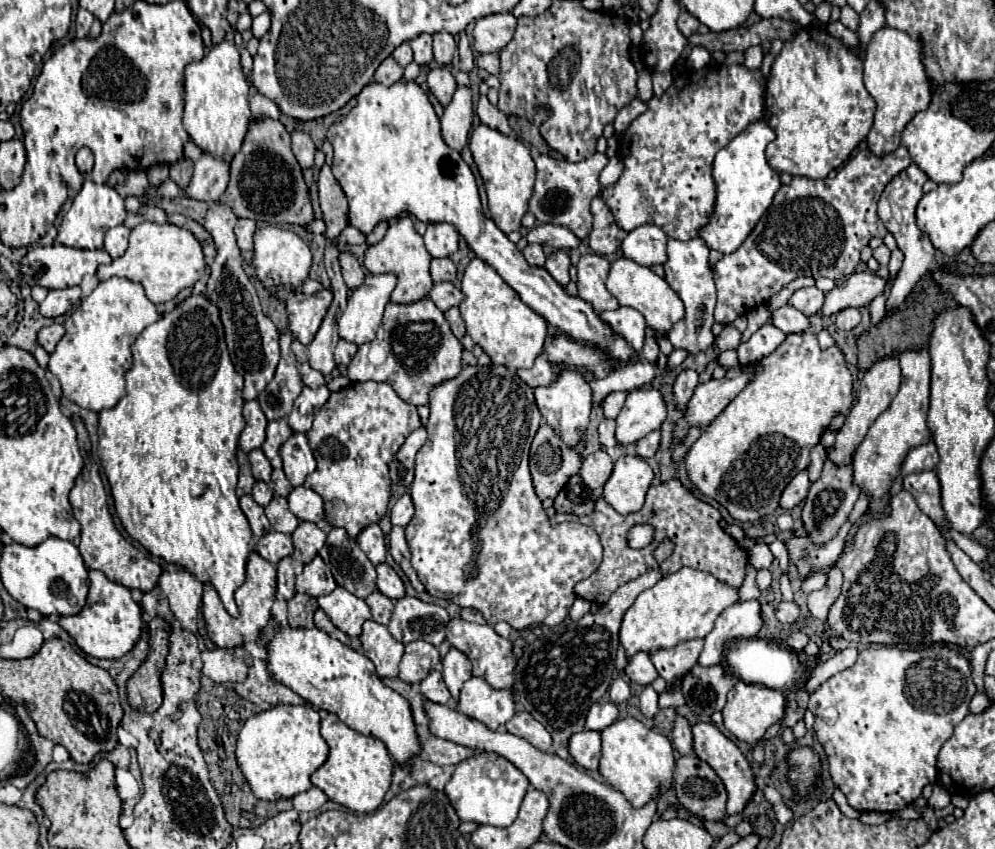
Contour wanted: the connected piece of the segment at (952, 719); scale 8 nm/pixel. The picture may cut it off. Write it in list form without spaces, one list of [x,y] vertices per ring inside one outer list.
[[[935,643],[923,651],[915,651],[915,649],[899,649],[895,645],[869,645],[865,649],[859,651],[859,657],[855,661],[855,665],[851,665],[849,669],[833,675],[831,679],[827,679],[823,685],[817,687],[817,691],[811,693],[809,697],[809,711],[815,715],[815,725],[813,731],[819,739],[819,743],[823,745],[825,753],[827,753],[827,761],[829,761],[829,771],[831,777],[835,781],[835,785],[845,793],[849,805],[857,811],[881,811],[881,813],[895,813],[907,805],[911,805],[923,791],[925,785],[933,785],[937,783],[937,757],[939,751],[943,747],[943,743],[951,737],[951,731],[957,723],[961,723],[967,715],[969,715],[969,701],[973,699],[973,695],[977,693],[977,687],[973,683],[973,673],[971,673],[971,663],[967,657],[963,657],[959,651],[955,651],[953,647],[947,647],[943,643]]]

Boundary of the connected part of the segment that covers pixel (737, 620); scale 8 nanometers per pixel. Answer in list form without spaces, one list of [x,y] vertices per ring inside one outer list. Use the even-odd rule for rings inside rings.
[[[757,599],[735,603],[727,607],[715,621],[715,629],[705,637],[705,649],[699,657],[699,665],[719,665],[723,659],[723,645],[731,639],[755,637],[763,627],[761,603]]]

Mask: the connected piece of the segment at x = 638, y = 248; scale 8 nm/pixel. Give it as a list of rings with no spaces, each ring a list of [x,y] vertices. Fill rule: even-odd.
[[[643,225],[625,237],[621,249],[627,259],[637,261],[639,265],[663,265],[667,263],[667,239],[669,237],[661,227]]]

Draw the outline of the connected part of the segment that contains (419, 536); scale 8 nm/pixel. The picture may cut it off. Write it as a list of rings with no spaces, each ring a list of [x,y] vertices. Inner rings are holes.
[[[463,365],[461,373],[457,377],[447,379],[447,381],[433,387],[433,391],[429,395],[429,407],[431,407],[431,415],[429,415],[429,421],[425,427],[429,433],[429,439],[417,453],[415,481],[411,483],[411,497],[413,497],[413,505],[415,505],[415,515],[413,515],[411,523],[405,527],[407,543],[411,549],[411,565],[417,571],[419,581],[425,585],[427,593],[433,599],[435,597],[437,599],[449,599],[449,601],[457,603],[459,607],[473,607],[473,609],[481,611],[481,615],[487,619],[489,625],[505,621],[511,625],[513,631],[523,631],[523,629],[529,629],[533,625],[549,625],[549,627],[559,625],[561,621],[565,621],[565,617],[569,615],[569,611],[573,607],[575,583],[589,577],[599,567],[603,551],[601,551],[599,537],[591,527],[581,525],[581,523],[551,525],[545,511],[543,511],[541,499],[535,495],[527,457],[529,457],[529,447],[531,447],[533,435],[541,425],[541,413],[535,405],[533,389],[525,381],[521,381],[517,375],[513,375],[513,381],[503,381],[501,377],[493,375],[489,367]]]

